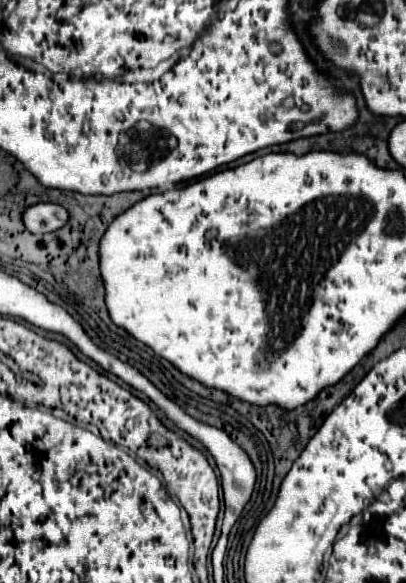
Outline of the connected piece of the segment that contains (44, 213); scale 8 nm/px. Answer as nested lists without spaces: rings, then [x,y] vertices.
[[[38,203],[26,209],[24,225],[32,233],[58,231],[68,223],[68,211],[58,203]]]

